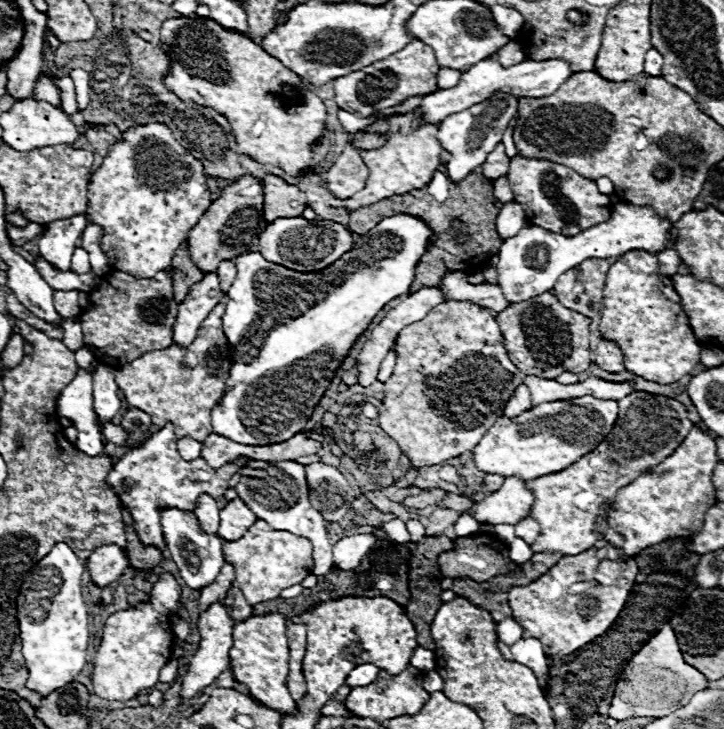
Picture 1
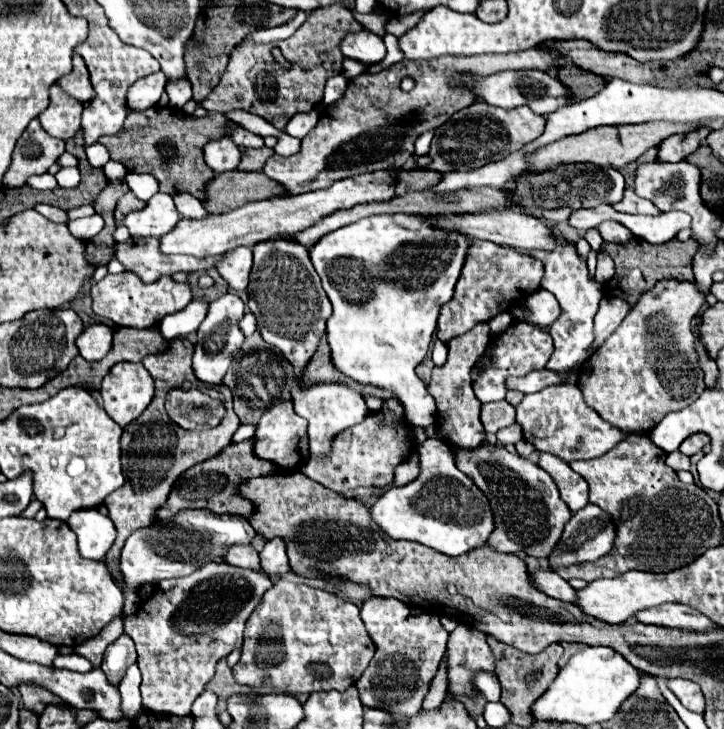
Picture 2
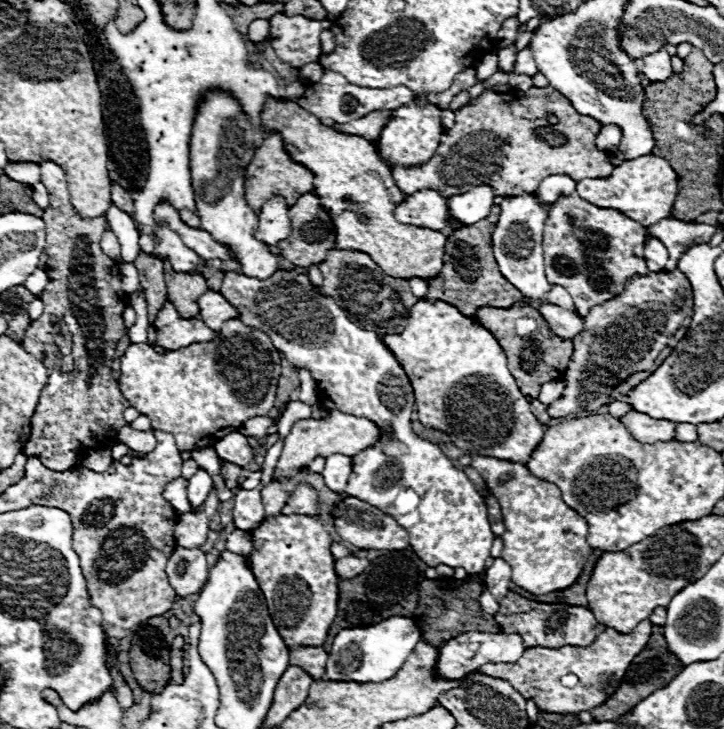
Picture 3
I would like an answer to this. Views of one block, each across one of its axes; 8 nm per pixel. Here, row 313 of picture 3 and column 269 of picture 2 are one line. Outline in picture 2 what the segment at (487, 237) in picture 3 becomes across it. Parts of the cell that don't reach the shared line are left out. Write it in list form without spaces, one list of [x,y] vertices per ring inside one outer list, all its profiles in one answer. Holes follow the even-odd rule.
[[[254,438],[238,442],[238,444],[230,444],[228,448],[224,448],[218,456],[192,466],[190,470],[186,470],[180,480],[174,484],[168,502],[158,510],[158,520],[168,520],[170,516],[178,514],[184,508],[208,508],[212,512],[230,512],[230,514],[240,514],[244,518],[254,514],[254,504],[244,498],[240,494],[240,484],[244,480],[250,480],[254,476],[270,476],[274,472],[280,472],[276,464],[268,462],[268,460],[260,460],[256,458],[252,446],[254,446]]]

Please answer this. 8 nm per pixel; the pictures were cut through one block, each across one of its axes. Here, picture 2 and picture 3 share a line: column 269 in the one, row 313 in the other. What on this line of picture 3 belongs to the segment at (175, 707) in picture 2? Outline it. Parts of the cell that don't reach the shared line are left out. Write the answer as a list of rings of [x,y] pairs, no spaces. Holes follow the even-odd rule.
[[[572,192],[550,206],[542,240],[546,276],[550,284],[558,284],[570,292],[576,312],[584,318],[590,308],[622,294],[630,276],[644,276],[648,272],[644,242],[646,228],[642,224],[618,210],[598,208]]]

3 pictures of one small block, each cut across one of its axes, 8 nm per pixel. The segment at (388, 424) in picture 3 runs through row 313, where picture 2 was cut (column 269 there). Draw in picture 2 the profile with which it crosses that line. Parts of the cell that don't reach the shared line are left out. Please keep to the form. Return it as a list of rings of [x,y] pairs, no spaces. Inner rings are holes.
[[[270,238],[258,242],[254,248],[254,266],[248,284],[248,306],[258,320],[262,338],[278,348],[300,372],[310,356],[316,352],[320,336],[326,332],[326,322],[332,316],[330,300],[320,284],[308,250],[290,238]]]

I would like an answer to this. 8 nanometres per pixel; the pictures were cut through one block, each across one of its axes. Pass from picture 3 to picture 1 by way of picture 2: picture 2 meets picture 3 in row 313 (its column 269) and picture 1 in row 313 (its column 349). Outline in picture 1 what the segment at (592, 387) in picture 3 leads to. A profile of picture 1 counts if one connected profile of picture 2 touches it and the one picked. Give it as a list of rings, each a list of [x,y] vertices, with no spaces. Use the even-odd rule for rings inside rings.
[[[644,250],[626,252],[610,266],[598,330],[602,340],[614,340],[618,344],[626,372],[648,382],[678,382],[700,362],[700,344],[692,334],[688,314],[672,278],[658,276],[658,258]]]

